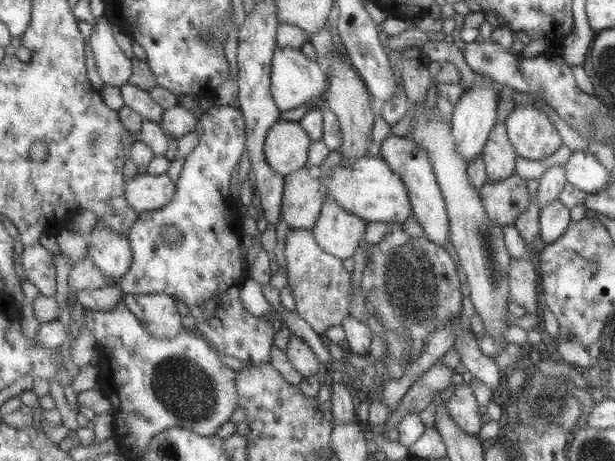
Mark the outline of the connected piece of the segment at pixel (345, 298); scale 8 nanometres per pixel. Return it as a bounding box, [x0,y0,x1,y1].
[286,228,353,336]

